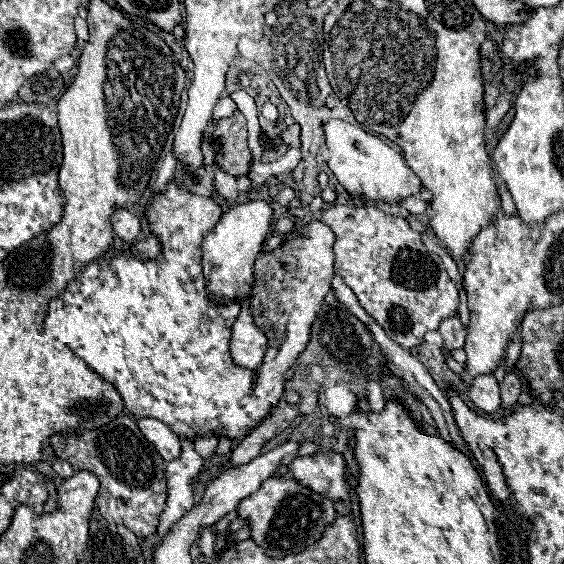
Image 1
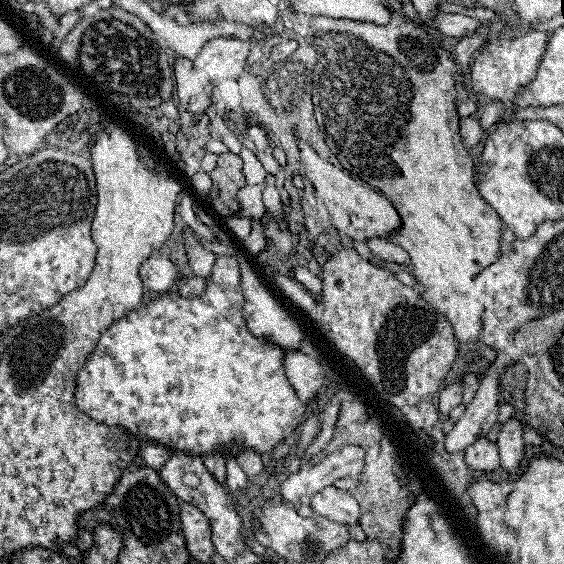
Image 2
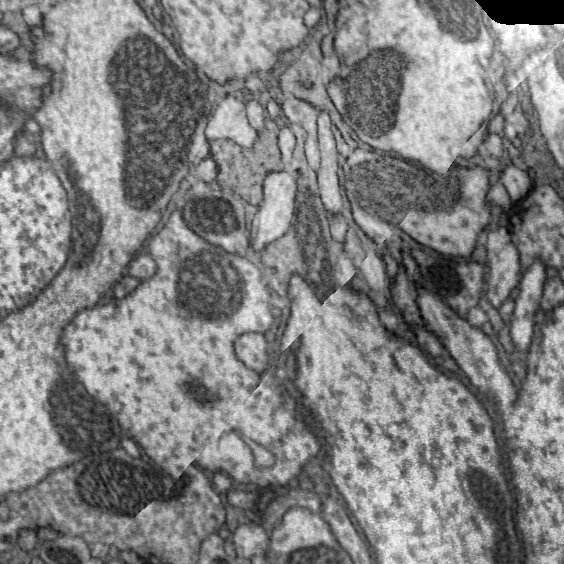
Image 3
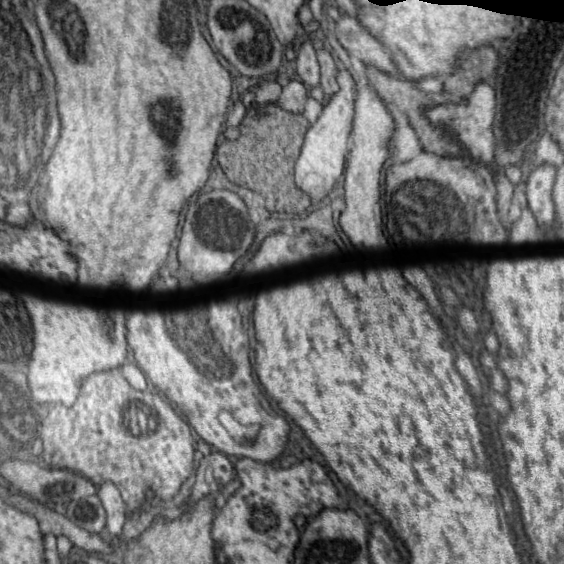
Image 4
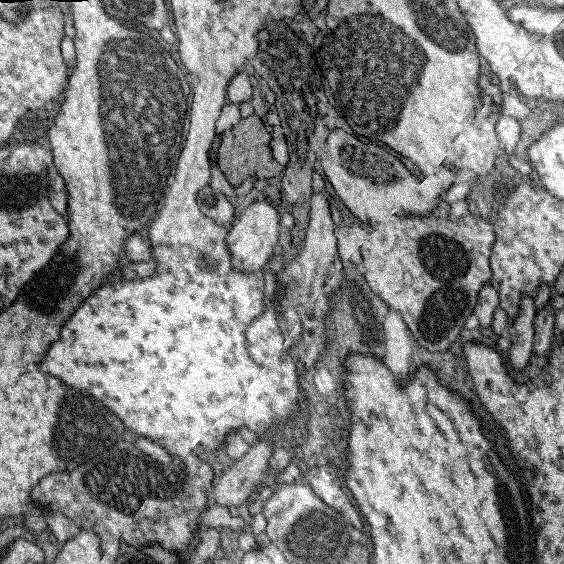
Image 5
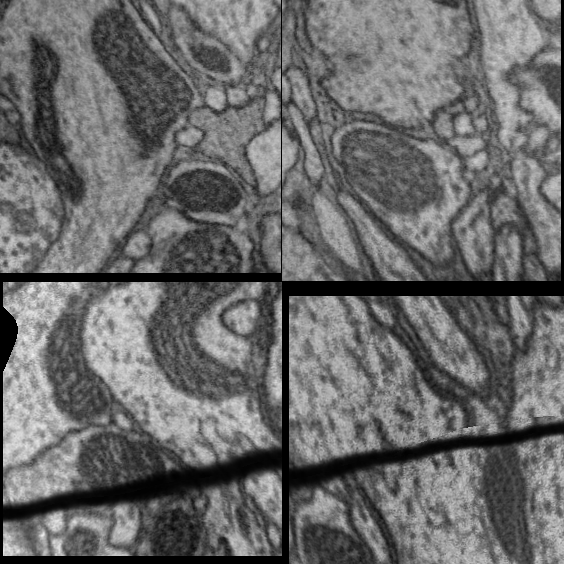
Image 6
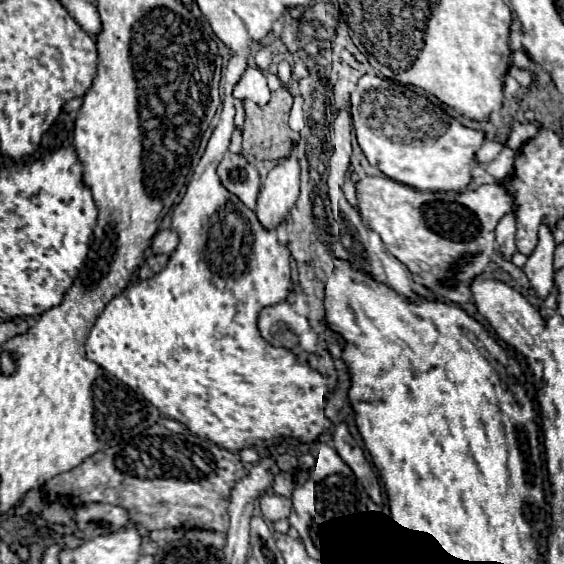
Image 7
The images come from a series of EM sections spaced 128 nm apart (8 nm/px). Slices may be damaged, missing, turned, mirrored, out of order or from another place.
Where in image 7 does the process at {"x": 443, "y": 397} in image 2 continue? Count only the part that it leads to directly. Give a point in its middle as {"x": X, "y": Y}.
{"x": 505, "y": 233}

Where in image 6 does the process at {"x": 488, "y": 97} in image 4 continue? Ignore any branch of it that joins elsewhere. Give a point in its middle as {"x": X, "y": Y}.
{"x": 465, "y": 128}

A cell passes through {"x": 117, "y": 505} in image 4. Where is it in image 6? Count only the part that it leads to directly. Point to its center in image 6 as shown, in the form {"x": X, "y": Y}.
{"x": 127, "y": 520}

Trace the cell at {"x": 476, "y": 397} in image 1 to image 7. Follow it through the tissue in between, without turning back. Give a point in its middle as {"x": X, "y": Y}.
{"x": 540, "y": 270}

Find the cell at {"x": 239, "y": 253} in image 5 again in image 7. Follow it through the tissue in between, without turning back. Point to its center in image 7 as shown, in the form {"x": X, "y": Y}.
{"x": 281, "y": 190}

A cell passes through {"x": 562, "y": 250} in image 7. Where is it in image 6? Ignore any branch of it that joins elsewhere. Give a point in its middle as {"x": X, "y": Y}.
{"x": 536, "y": 274}

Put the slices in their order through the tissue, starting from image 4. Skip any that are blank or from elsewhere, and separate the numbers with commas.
4, 6, 3, 7, 5, 1, 2

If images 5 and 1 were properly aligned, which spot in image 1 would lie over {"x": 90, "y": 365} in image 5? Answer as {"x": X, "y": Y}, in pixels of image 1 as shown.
{"x": 80, "y": 332}

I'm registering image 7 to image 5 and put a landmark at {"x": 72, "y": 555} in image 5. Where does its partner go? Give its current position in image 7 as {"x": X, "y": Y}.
{"x": 107, "y": 537}

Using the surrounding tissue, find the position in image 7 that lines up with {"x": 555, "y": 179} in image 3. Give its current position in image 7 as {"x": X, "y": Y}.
{"x": 562, "y": 119}

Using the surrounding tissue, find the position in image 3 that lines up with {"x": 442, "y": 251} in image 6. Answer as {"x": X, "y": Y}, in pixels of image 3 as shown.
{"x": 470, "y": 261}

